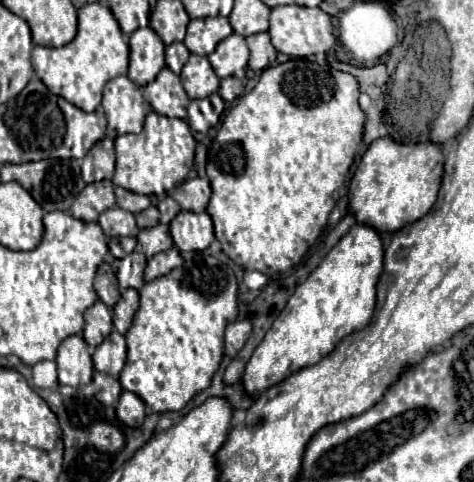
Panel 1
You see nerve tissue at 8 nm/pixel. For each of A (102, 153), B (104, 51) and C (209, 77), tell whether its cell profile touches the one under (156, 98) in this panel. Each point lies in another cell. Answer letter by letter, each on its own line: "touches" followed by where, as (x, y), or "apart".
A: apart
B: apart
C: touches (183, 87)

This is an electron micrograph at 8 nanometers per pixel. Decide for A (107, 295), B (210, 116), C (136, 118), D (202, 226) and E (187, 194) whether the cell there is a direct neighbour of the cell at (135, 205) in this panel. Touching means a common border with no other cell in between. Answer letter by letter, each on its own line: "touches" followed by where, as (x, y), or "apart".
A: apart
B: apart
C: apart
D: apart
E: apart

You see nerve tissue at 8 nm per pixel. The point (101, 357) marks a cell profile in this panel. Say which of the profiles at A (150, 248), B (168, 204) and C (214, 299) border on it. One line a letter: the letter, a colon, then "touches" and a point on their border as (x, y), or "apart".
A: apart
B: apart
C: touches (126, 357)

